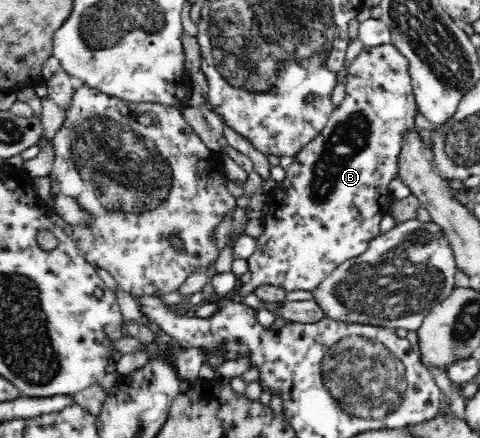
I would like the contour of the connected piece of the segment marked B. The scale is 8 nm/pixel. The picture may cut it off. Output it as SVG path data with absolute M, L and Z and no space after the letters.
M391 42L382 44L375 47L363 47L361 52L352 60L348 66L348 75L345 88L345 98L339 106L334 108L332 114L329 116L329 120L325 128L320 134L309 142L309 145L305 146L297 156L293 157L293 162L286 169L285 179L277 184L277 188L271 189L267 192L268 208L260 219L263 225L263 233L257 240L257 248L255 252L249 256L248 266L250 268L251 278L249 282L244 285L239 284L234 287L232 293L233 301L239 301L244 303L244 299L247 295L254 293L254 290L258 286L273 285L286 292L293 292L293 290L307 290L312 292L335 270L342 262L349 261L352 258L359 257L367 250L369 240L375 238L380 233L380 219L383 215L389 212L394 196L389 190L389 182L393 178L398 176L398 161L401 158L401 150L403 150L403 144L405 144L405 138L407 134L411 134L411 131L416 130L415 120L418 115L418 107L412 92L411 75L409 75L409 61L405 58L404 54Z

